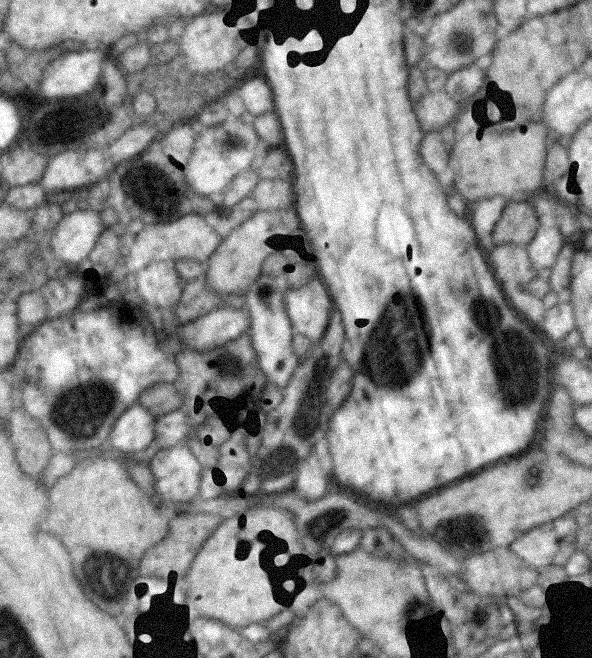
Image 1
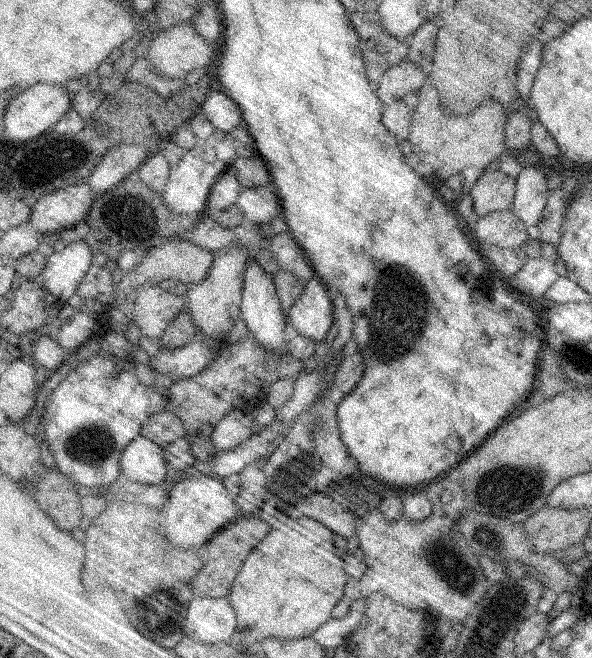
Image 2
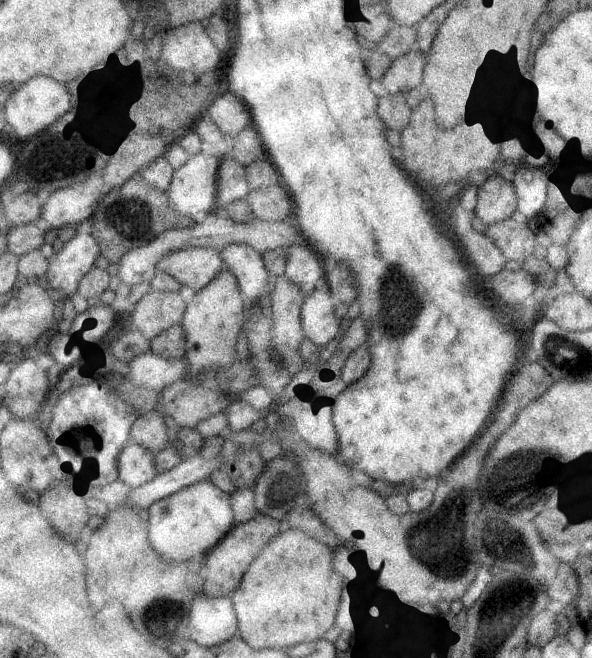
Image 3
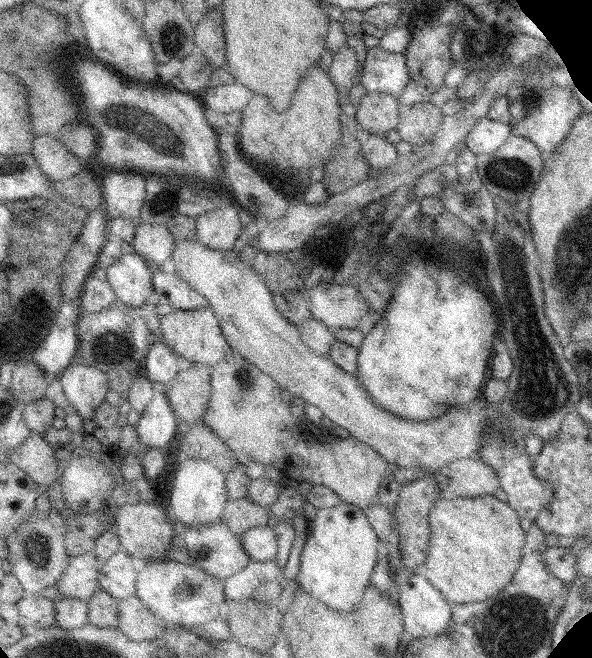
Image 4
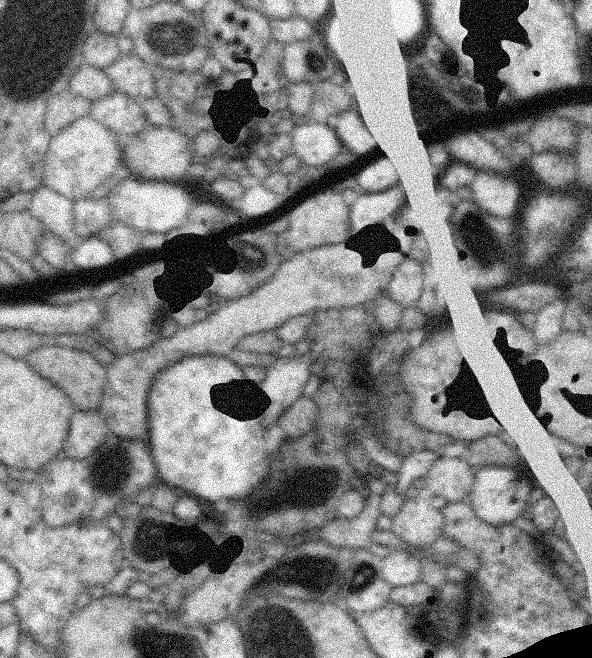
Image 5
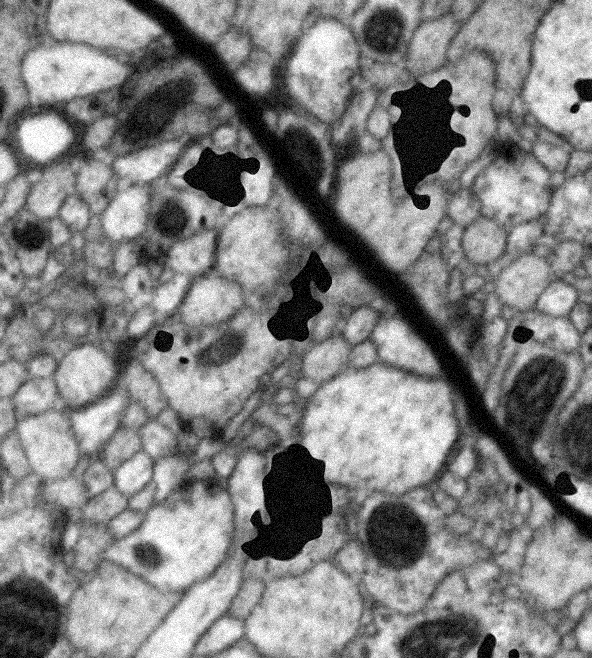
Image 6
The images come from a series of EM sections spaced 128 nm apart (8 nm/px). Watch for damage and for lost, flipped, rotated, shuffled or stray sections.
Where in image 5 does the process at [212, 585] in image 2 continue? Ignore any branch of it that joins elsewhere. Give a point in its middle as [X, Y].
[82, 380]

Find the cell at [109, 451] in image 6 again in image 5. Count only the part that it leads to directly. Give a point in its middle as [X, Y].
[125, 243]

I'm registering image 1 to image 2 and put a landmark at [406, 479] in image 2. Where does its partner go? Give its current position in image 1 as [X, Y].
[377, 496]

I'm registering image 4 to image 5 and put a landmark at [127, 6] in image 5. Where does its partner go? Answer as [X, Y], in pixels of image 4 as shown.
[29, 596]

